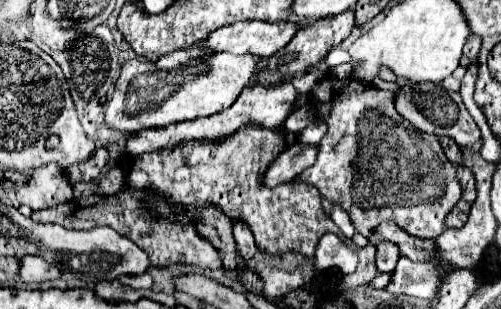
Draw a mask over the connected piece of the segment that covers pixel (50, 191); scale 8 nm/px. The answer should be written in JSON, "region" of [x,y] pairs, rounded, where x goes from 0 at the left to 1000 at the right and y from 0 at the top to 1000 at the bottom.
{"region":[[[90,531],[70,544],[62,576],[42,608],[34,608],[38,660],[58,667],[62,680],[102,673],[138,654],[142,641],[142,589],[130,563],[130,544],[118,544],[118,531]]]}

